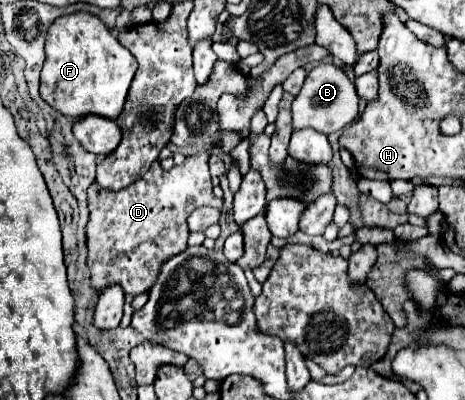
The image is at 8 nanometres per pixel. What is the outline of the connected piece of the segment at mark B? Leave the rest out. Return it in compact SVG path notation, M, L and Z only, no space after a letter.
M317 64L305 78L305 84L299 92L299 96L293 100L293 128L315 128L317 132L331 134L337 130L343 130L347 124L351 124L359 110L357 110L359 96L355 92L353 82L347 78L347 74L333 66L333 64Z

